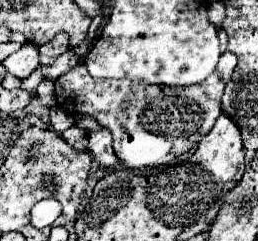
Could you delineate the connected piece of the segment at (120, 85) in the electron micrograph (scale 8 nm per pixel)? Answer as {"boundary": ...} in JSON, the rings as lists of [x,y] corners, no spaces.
{"boundary":[[[226,51],[216,71],[202,83],[190,87],[168,87],[168,85],[148,85],[142,81],[116,81],[116,79],[96,79],[90,77],[84,65],[64,73],[54,83],[56,103],[76,117],[88,115],[106,127],[114,137],[116,157],[128,167],[146,173],[158,165],[172,165],[186,161],[200,139],[212,129],[220,115],[220,97],[224,85],[230,81],[236,69],[234,53]]]}

